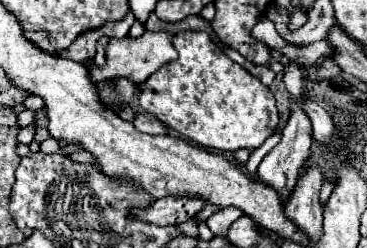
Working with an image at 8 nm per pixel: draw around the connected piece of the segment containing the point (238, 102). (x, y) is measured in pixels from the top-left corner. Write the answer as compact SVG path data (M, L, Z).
M181 31L173 37L179 57L163 65L141 87L139 105L169 129L207 149L257 149L279 125L275 97L267 85L231 61L205 31Z

